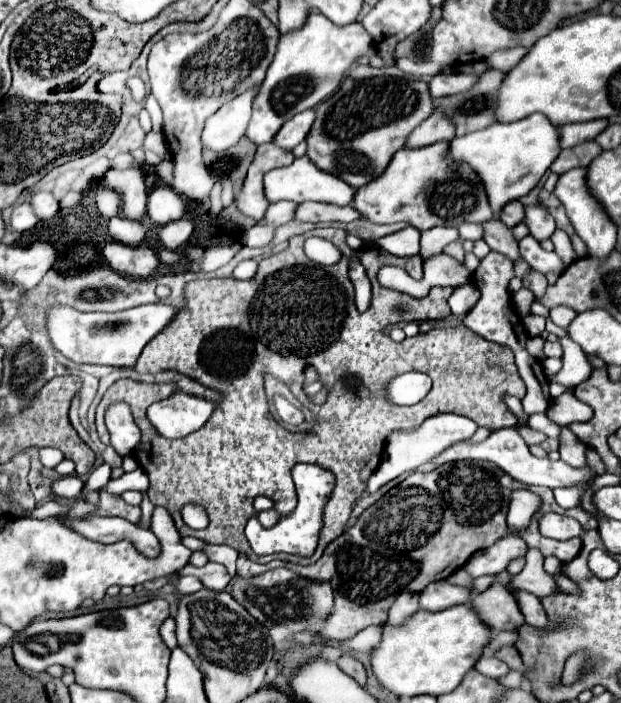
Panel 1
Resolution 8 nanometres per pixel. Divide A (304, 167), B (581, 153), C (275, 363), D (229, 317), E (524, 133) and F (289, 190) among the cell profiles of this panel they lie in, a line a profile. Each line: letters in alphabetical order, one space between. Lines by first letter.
A F
B
C D
E

